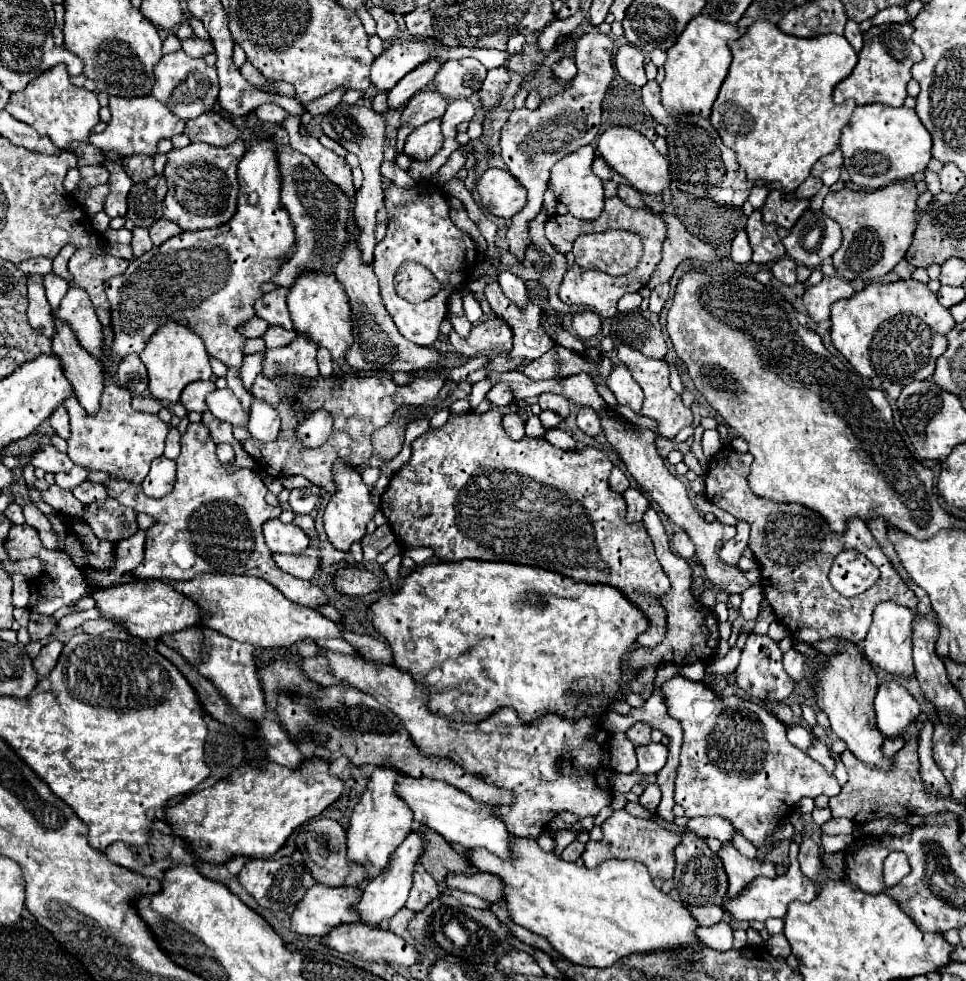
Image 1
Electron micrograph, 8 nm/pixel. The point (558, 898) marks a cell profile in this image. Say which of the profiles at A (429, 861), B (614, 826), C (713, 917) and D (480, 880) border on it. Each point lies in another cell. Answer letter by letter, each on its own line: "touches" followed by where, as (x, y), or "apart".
A: touches (471, 863)
B: touches (623, 859)
C: touches (693, 916)
D: touches (500, 879)

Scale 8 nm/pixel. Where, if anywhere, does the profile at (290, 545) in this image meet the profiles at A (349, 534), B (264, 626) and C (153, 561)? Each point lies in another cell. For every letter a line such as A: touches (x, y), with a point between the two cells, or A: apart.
A: apart
B: apart
C: touches (263, 535)

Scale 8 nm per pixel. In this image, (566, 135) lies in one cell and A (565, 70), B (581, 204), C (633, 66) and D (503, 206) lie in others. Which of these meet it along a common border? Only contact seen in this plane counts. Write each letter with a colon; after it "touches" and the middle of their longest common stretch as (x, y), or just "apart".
A: touches (577, 69)
B: touches (563, 157)
C: touches (613, 65)
D: touches (521, 186)

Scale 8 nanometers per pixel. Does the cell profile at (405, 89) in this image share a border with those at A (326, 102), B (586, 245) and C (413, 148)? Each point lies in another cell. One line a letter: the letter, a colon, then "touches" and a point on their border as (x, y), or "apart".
A: apart
B: apart
C: apart

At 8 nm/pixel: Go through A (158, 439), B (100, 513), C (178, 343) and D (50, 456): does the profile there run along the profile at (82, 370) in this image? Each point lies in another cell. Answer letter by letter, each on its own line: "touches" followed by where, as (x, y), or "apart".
A: touches (100, 401)
B: apart
C: apart
D: apart

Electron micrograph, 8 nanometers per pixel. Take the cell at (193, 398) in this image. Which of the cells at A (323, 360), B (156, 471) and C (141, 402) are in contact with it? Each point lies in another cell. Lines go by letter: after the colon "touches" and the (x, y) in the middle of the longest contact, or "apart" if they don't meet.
A: apart
B: apart
C: apart

